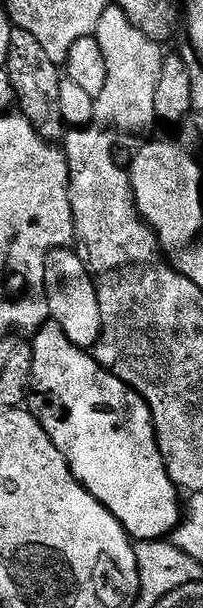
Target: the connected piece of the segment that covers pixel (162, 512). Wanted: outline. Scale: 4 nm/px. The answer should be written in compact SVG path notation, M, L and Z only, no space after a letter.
M52 320L33 335L32 376L28 394L28 409L44 432L56 444L70 466L74 478L126 529L131 539L152 542L173 535L184 517L183 507L178 507L180 491L168 476L158 437L154 431L152 412L148 404L128 384L108 372L94 359L89 349L72 344Z

